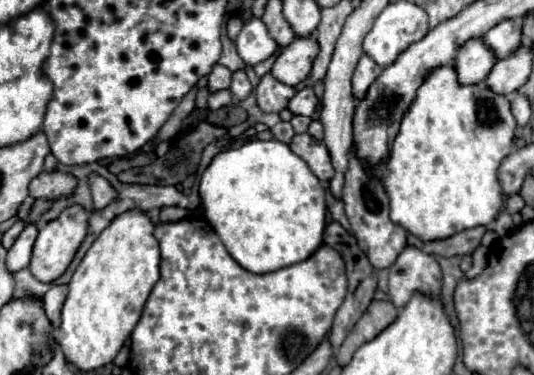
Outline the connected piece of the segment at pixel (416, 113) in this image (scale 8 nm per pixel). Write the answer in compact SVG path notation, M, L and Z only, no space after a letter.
M454 62L452 64L446 64L446 66L438 66L434 70L428 72L428 76L424 78L422 86L418 88L416 92L416 98L414 102L410 104L408 112L404 114L402 122L400 122L400 132L396 134L394 142L392 142L392 148L390 148L390 154L388 154L388 160L386 160L386 174L384 174L384 186L386 186L386 192L388 192L388 198L390 198L390 218L394 222L398 222L402 228L406 228L408 232L412 232L414 236L418 236L420 240L424 242L430 242L430 240L444 240L448 236L454 236L456 232L462 232L466 228L474 228L474 226L488 226L500 212L500 206L502 206L502 188L500 188L500 182L498 182L498 166L502 162L502 158L506 154L512 152L512 140L514 140L514 132L516 132L516 118L510 110L510 100L502 94L496 94L492 92L484 82L478 82L478 84L460 84L458 82L458 74L456 74L456 68L454 68Z

